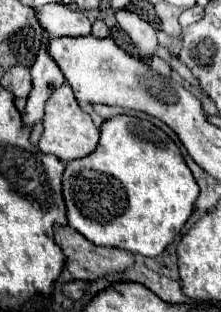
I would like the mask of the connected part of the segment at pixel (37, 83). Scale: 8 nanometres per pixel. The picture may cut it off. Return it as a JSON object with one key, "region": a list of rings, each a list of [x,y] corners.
{"region":[[[44,34],[44,40],[42,40],[42,50],[36,58],[36,64],[30,68],[32,72],[32,92],[28,96],[28,104],[26,104],[26,110],[22,114],[24,118],[24,124],[32,126],[34,122],[42,120],[44,118],[44,104],[46,100],[50,98],[52,90],[58,86],[58,84],[64,84],[64,76],[60,72],[60,68],[56,66],[56,62],[48,56],[46,52],[46,42],[48,42],[48,34]]]}

